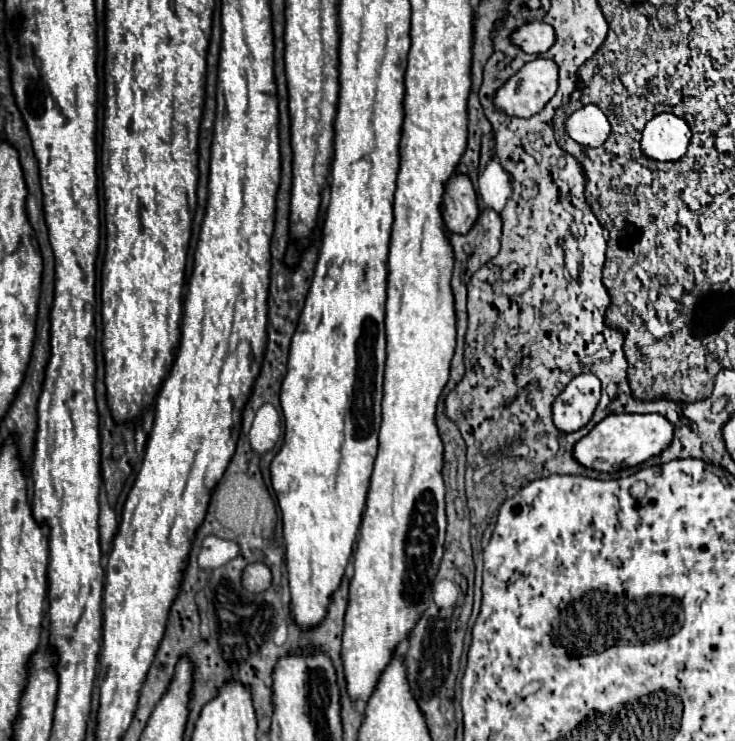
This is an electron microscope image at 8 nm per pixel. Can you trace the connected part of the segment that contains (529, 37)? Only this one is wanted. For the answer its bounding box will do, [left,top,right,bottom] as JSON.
[511,22,555,54]

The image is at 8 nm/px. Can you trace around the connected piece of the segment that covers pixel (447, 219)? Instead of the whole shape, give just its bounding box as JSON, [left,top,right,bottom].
[441,174,477,234]

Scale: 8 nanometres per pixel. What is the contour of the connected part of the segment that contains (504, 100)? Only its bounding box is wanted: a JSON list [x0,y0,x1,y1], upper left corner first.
[493,58,557,118]

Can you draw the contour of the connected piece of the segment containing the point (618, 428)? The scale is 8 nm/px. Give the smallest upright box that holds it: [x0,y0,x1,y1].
[573,414,673,472]

